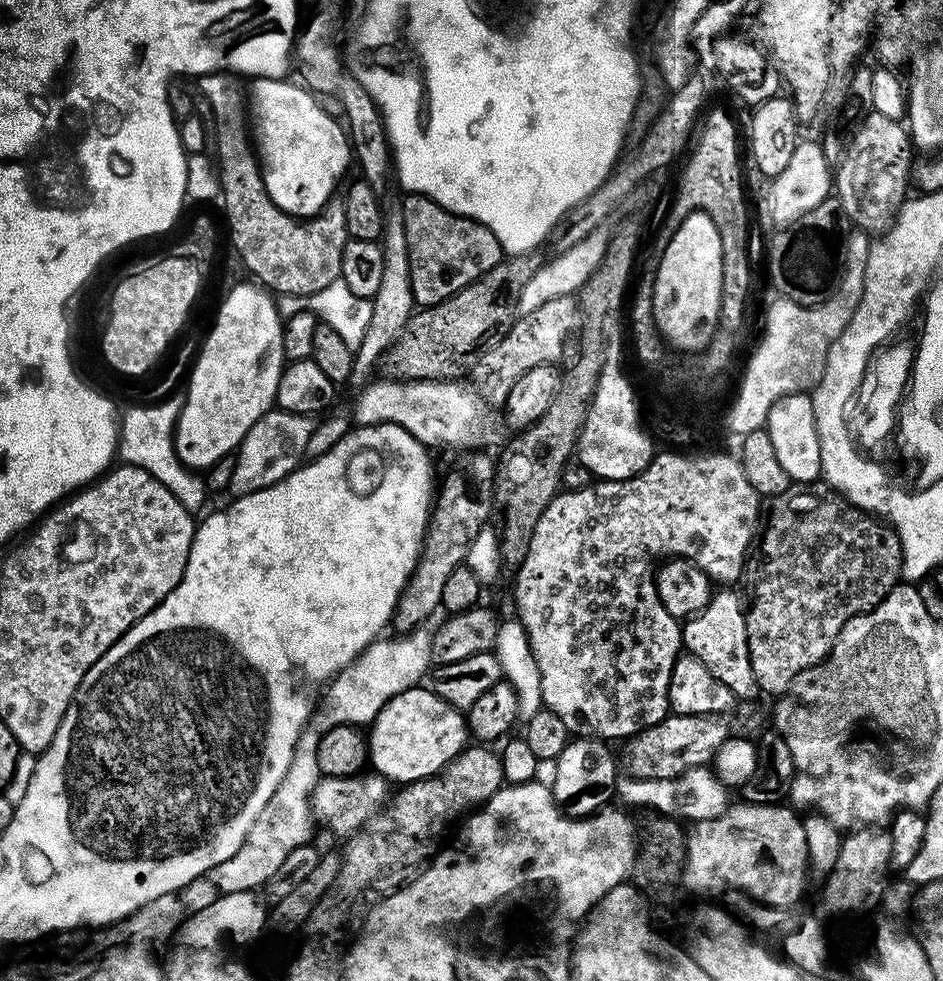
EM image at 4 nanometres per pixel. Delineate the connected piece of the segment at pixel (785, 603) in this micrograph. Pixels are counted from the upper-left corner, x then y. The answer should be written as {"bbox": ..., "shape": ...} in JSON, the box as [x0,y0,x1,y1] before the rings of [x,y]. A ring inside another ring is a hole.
{"bbox":[746,486,902,698],"shape":[[[804,486],[799,489],[801,492],[789,490],[780,496],[769,496],[762,508],[762,531],[758,536],[760,577],[756,580],[756,597],[753,598],[752,605],[749,603],[746,608],[746,634],[748,635],[750,666],[754,670],[756,687],[761,693],[769,692],[772,698],[783,696],[799,672],[805,672],[816,664],[824,663],[828,659],[828,651],[836,641],[836,636],[842,630],[842,626],[846,626],[846,622],[850,622],[850,618],[878,606],[878,602],[882,602],[882,598],[886,598],[886,594],[890,594],[890,590],[902,580],[900,574],[902,546],[895,530],[887,523],[877,519],[873,513],[865,512],[857,504],[850,503],[848,497],[837,492],[835,488],[831,486],[816,487],[818,486]]]}

